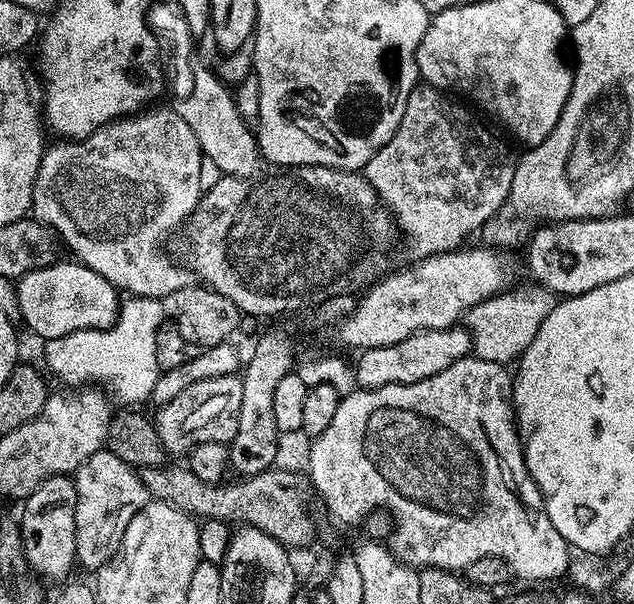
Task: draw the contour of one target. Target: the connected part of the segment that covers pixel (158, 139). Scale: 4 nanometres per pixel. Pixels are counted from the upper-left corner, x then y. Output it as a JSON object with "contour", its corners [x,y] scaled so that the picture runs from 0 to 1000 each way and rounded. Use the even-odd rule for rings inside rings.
{"contour":[[[235,179],[227,185],[218,185],[200,195],[188,195],[181,202],[170,202],[162,212],[144,219],[134,228],[120,232],[90,232],[90,237],[79,240],[73,247],[71,257],[65,260],[62,285],[55,291],[55,311],[52,313],[52,339],[49,343],[50,359],[69,374],[77,376],[91,396],[110,414],[114,425],[120,432],[129,434],[144,450],[153,450],[162,457],[177,474],[185,475],[186,482],[213,493],[251,493],[259,497],[270,483],[282,483],[282,477],[300,472],[301,454],[290,439],[278,440],[270,429],[260,422],[260,414],[254,406],[260,401],[260,392],[271,384],[278,374],[290,376],[304,356],[304,348],[317,336],[320,320],[320,303],[315,291],[317,263],[320,260],[314,245],[314,232],[308,219],[301,219],[301,210],[289,192],[282,192],[278,180],[248,182]]]}

